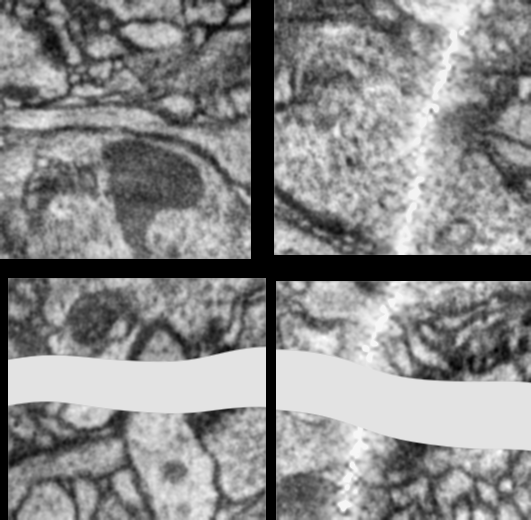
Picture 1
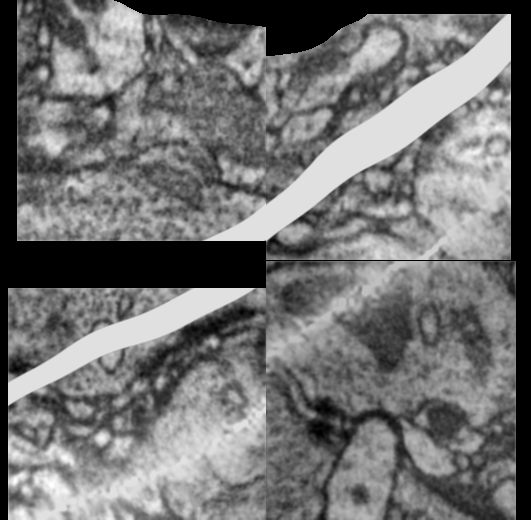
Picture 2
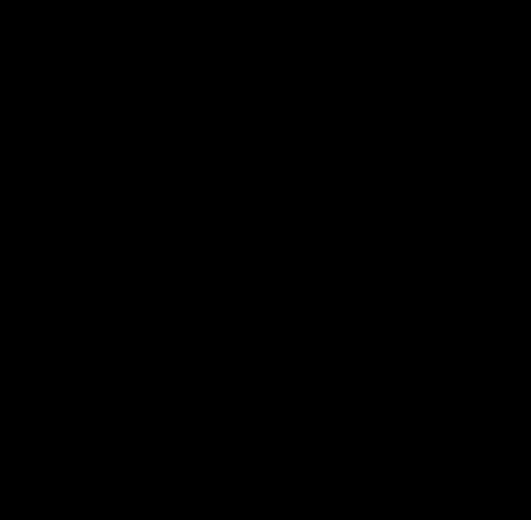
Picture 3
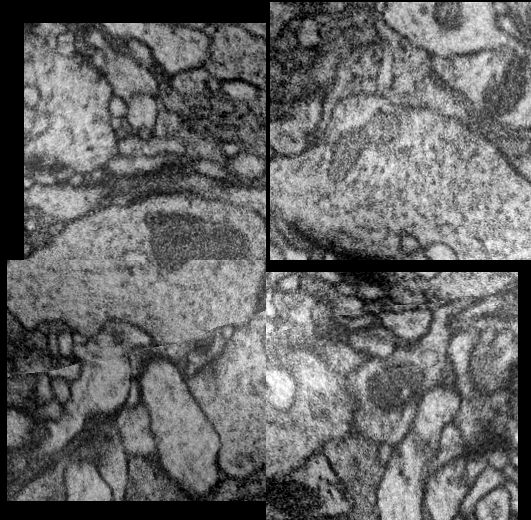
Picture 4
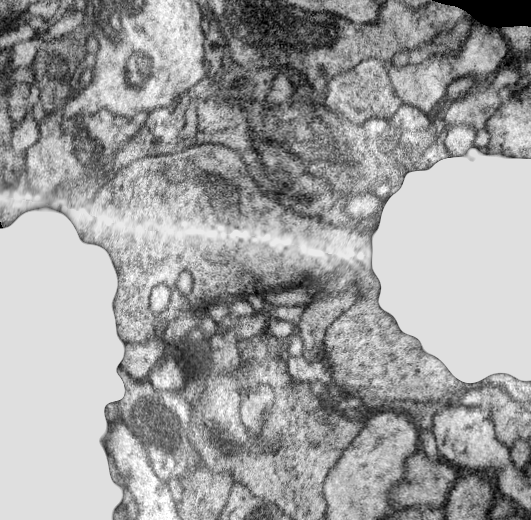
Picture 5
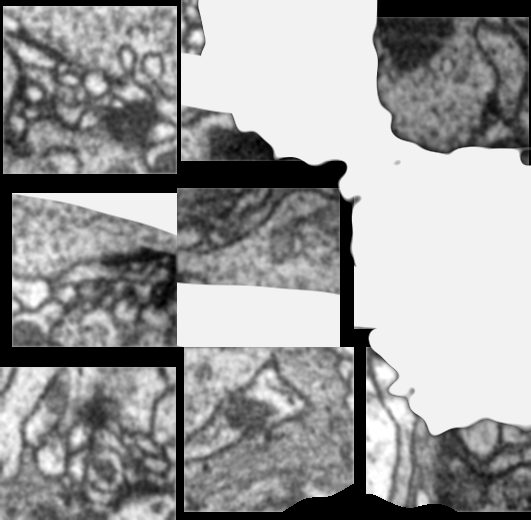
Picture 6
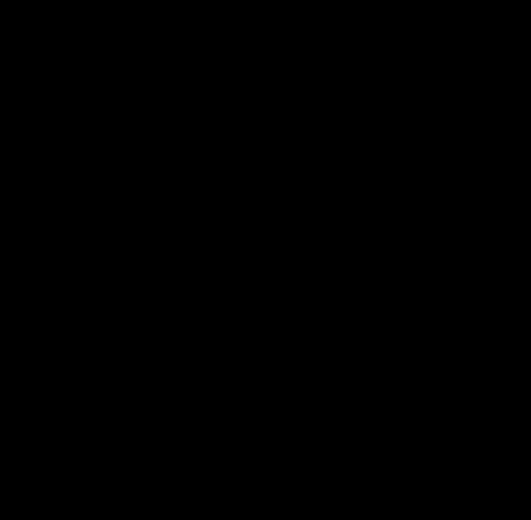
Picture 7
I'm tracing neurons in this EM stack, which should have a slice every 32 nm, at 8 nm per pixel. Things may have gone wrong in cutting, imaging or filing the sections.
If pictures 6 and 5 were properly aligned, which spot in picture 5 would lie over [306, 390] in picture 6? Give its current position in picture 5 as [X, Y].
[214, 516]

